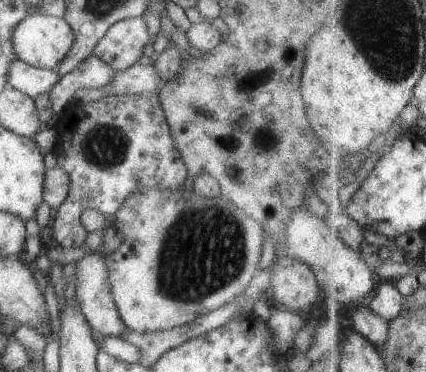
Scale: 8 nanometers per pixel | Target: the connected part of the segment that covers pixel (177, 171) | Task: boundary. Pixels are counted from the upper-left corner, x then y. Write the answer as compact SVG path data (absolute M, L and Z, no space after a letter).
M155 93L104 96L83 105L73 102L64 108L62 115L58 115L56 127L56 163L66 171L70 180L68 195L56 208L52 227L52 235L61 247L80 247L84 243L87 231L80 223L84 209L95 208L103 216L114 215L126 195L150 187L176 190L182 188L188 178L187 167L174 147L159 97Z

